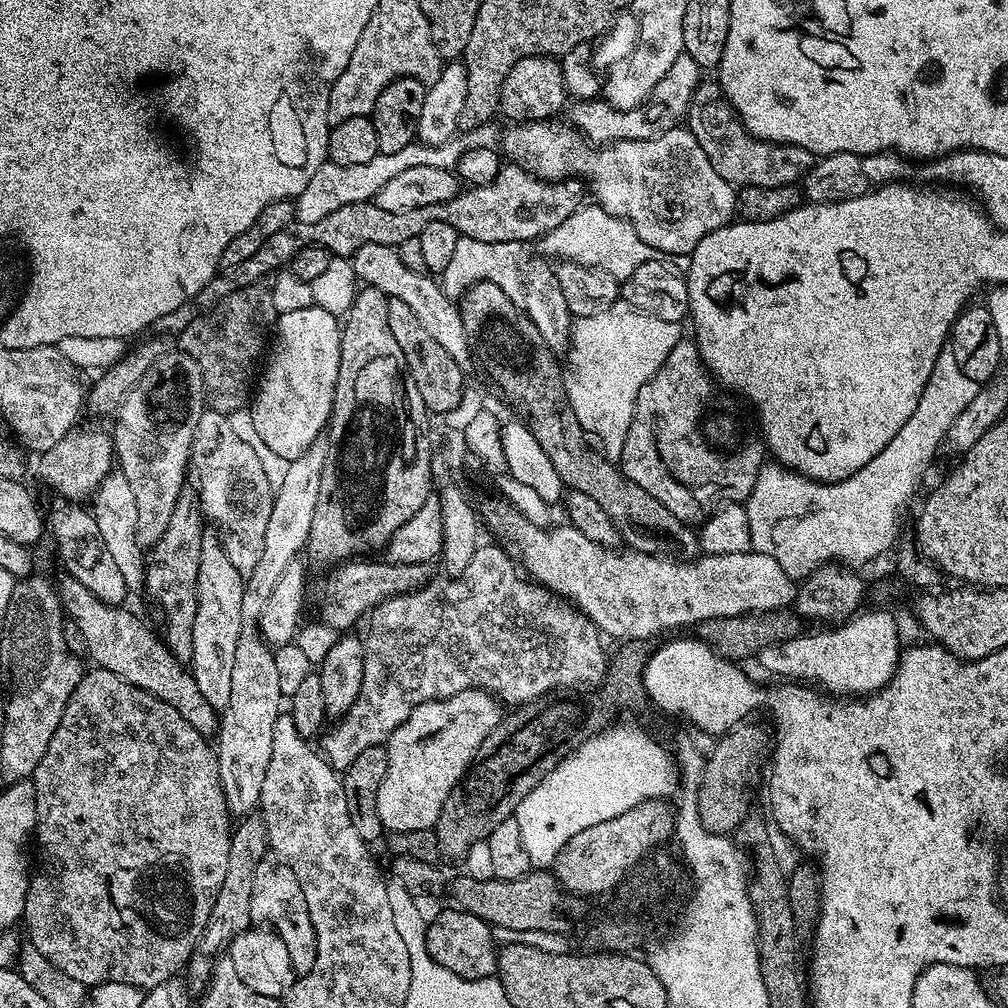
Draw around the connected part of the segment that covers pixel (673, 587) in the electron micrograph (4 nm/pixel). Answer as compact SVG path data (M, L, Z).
M504 508L496 512L496 520L500 523L500 536L505 540L503 543L514 553L515 559L526 569L527 575L537 585L547 588L549 592L556 593L579 608L584 615L592 619L605 637L613 636L616 640L624 640L623 642L642 642L650 636L666 631L667 628L678 628L686 624L698 626L704 620L723 616L741 616L747 612L772 612L775 608L788 608L796 598L797 585L793 577L789 576L782 566L778 566L772 556L755 550L721 556L700 554L688 559L631 550L613 550L598 546L598 542L590 542L590 538L586 538L586 534L582 534L575 526L554 526L545 530L528 521L515 508Z

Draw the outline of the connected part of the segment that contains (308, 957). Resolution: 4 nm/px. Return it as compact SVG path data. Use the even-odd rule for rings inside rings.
M275 854L264 856L262 862L258 862L258 870L254 870L250 914L271 928L282 940L286 951L290 954L293 973L297 977L305 976L314 966L318 954L314 926L310 922L310 910L306 910L306 898L302 894L302 886L294 870L290 870L288 863Z

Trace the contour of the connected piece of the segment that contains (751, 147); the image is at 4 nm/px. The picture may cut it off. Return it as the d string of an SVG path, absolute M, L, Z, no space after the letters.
M702 82L694 90L694 98L688 107L686 127L694 134L694 138L698 138L698 146L702 146L706 158L710 158L710 166L714 166L714 170L718 170L718 174L737 189L799 185L814 163L814 153L802 146L755 140L745 130L732 105L724 99L724 93L716 82Z

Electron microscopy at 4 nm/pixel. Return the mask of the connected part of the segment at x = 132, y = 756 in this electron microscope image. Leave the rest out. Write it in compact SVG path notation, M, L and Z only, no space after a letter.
M93 667L91 671L92 672L85 671L83 675L81 675L78 686L74 690L74 694L70 694L70 702L66 702L66 710L62 710L62 722L58 722L58 730L54 730L54 738L50 738L50 746L46 746L46 754L42 754L42 762L38 762L38 766L34 769L30 777L34 790L36 791L36 831L34 833L36 856L34 852L34 867L30 872L28 893L24 899L22 924L28 927L28 934L26 934L27 939L38 948L42 957L48 959L53 966L55 966L57 971L69 981L73 982L73 980L77 980L78 983L89 984L89 986L109 984L110 982L122 982L123 984L129 984L141 990L147 990L158 986L162 982L166 982L171 976L177 975L197 951L200 938L203 936L204 930L208 926L208 919L210 918L212 907L214 906L214 898L218 898L218 890L222 886L222 878L226 878L226 866L230 863L230 842L232 841L234 817L232 813L228 811L226 794L222 790L220 767L216 761L213 745L208 745L211 743L209 743L206 737L202 734L198 734L198 730L194 730L194 726L190 726L190 722L186 722L186 718L182 718L182 714L178 714L178 710L174 710L174 706L162 702L154 694L150 694L146 690L142 690L122 678L118 678L118 674L110 674L110 670L106 670L105 668Z

